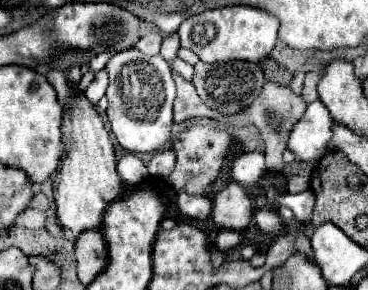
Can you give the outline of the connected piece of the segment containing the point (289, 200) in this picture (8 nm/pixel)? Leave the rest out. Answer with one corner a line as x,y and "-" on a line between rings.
271,190
265,196
265,200
271,206
287,206
287,208
291,208
299,222
307,222
311,218
311,212
313,212
313,206
315,206
315,198
313,198
311,190
301,192
301,194
281,194
277,190

